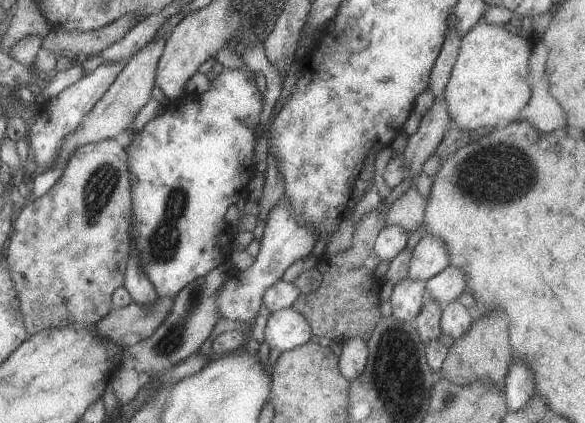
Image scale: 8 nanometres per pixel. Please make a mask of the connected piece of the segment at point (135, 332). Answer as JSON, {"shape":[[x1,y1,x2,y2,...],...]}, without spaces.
{"shape":[[159,299,153,307,141,307,139,303,135,302,131,302,124,308,114,307,107,317,95,324,95,329,103,339,111,339,113,343,117,343,123,348,135,348,143,340,149,339,159,325,163,323,163,319,169,315,170,310,166,309,162,300]]}

